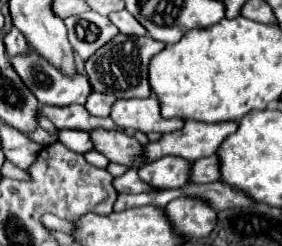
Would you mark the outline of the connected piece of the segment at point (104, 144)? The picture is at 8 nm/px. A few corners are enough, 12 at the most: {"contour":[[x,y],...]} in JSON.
{"contour":[[90,131],[96,151],[140,167],[142,145],[124,131]]}

